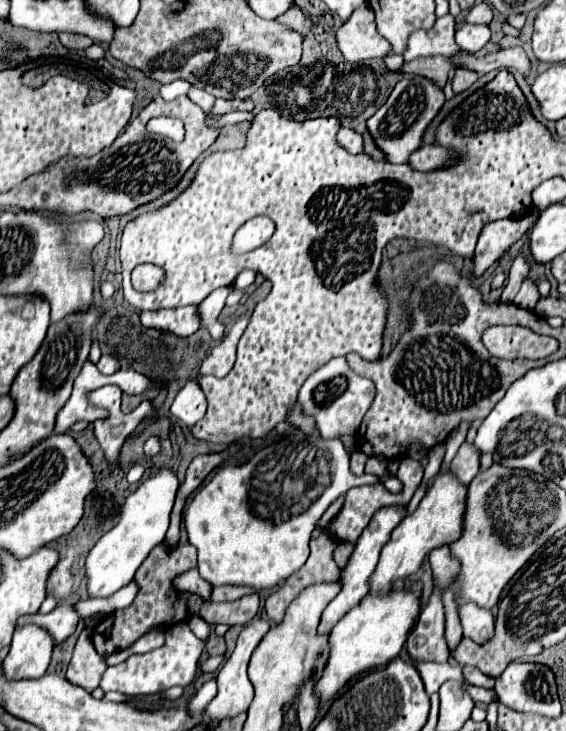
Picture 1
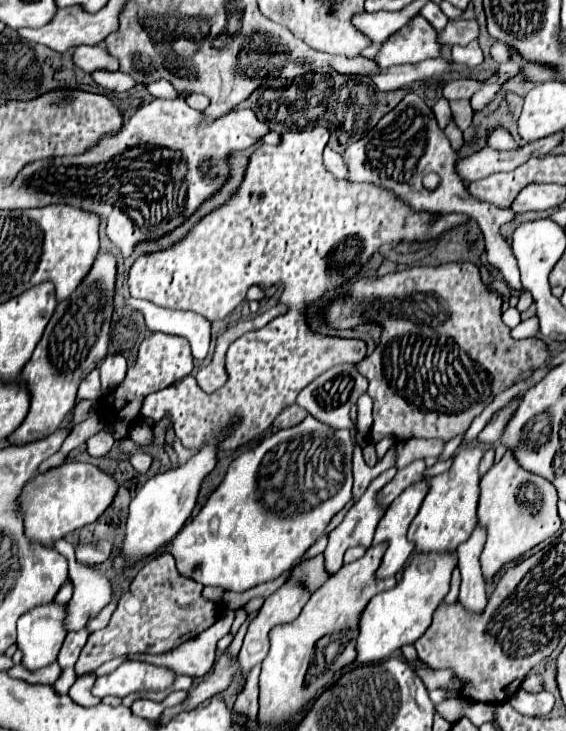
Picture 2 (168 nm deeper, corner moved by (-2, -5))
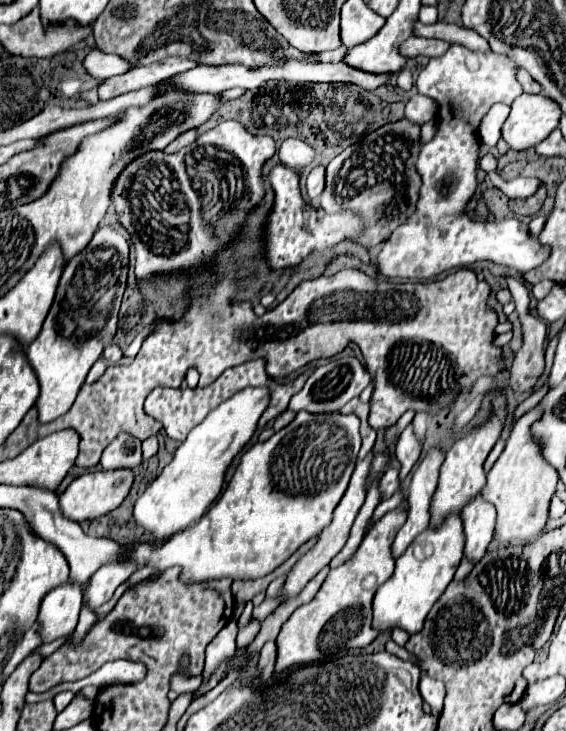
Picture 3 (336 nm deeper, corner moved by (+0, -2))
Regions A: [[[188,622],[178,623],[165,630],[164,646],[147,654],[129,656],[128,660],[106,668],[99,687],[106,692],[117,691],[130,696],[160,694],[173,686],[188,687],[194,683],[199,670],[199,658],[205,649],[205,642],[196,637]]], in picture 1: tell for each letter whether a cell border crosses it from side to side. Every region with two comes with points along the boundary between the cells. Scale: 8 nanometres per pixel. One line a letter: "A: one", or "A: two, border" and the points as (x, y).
A: one

